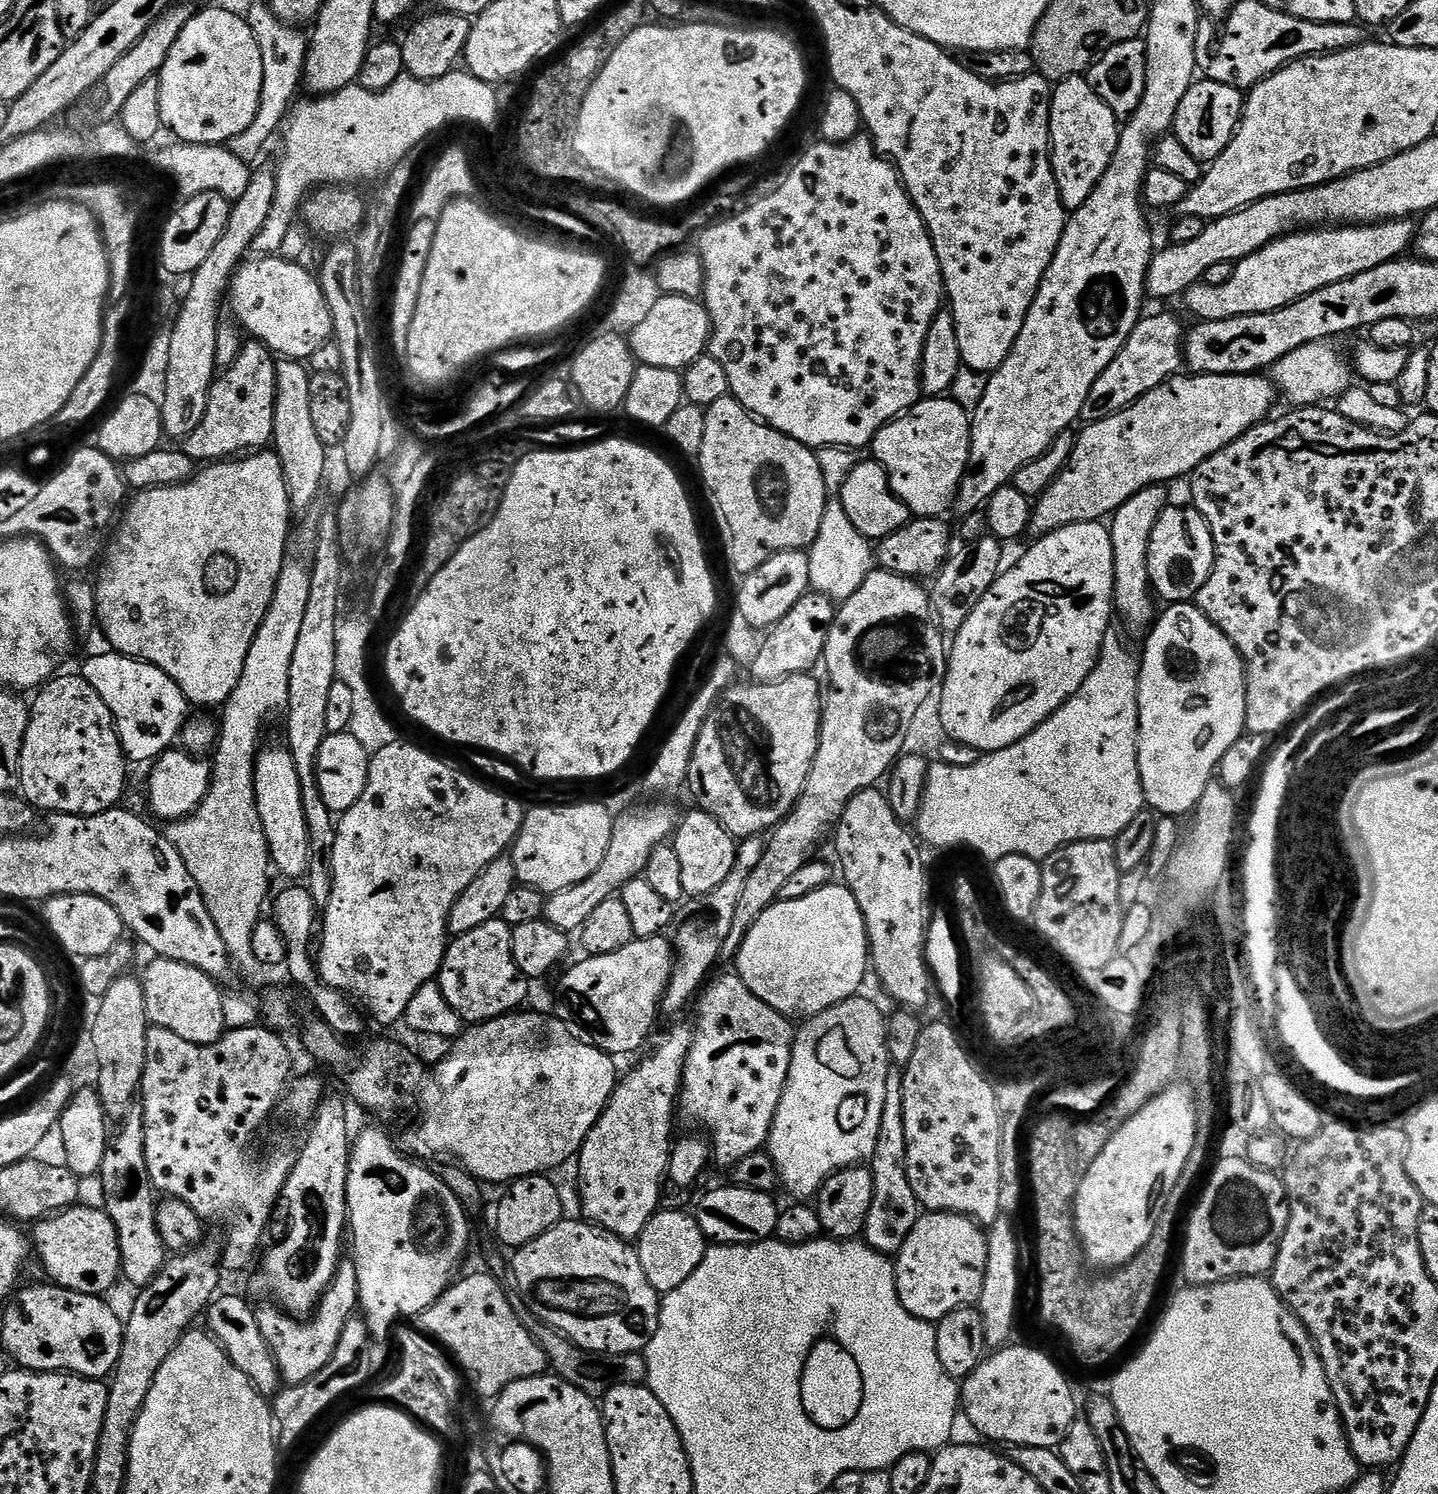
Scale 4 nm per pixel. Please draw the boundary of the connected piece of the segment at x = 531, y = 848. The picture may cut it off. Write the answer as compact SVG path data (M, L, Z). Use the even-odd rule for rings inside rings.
M576 803L565 808L541 806L527 809L524 825L510 849L520 884L551 894L574 886L599 870L610 846L614 816L602 805L592 803Z

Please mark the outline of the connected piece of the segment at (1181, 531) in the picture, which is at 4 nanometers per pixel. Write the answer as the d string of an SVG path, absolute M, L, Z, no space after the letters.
M1169 504L1154 524L1147 550L1147 573L1153 593L1166 604L1191 603L1210 578L1215 557L1213 534L1202 514L1191 506L1182 508Z

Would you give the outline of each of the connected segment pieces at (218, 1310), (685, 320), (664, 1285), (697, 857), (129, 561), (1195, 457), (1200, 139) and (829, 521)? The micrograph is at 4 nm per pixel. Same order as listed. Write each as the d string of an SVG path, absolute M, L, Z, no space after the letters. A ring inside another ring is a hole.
M217 1295L206 1309L207 1331L221 1344L224 1353L252 1380L252 1385L260 1391L261 1396L272 1398L281 1389L280 1371L276 1365L270 1346L266 1346L266 1338L258 1330L258 1322L253 1305L248 1305L240 1296Z
M664 294L650 314L634 326L630 343L637 361L643 366L686 370L698 357L705 355L711 337L712 323L699 299Z
M657 1210L650 1222L646 1222L634 1247L650 1286L654 1286L656 1292L667 1294L678 1290L678 1286L682 1286L682 1282L686 1282L686 1278L698 1270L698 1262L702 1262L706 1251L706 1241L704 1231L691 1211Z
M693 810L693 812L686 813L685 816L683 813L679 817L671 846L674 850L678 850L678 859L682 865L682 890L685 897L705 896L710 894L710 890L718 890L718 886L722 886L722 882L726 882L730 870L734 870L738 847L737 837L731 836L722 826L722 822L718 822L718 818L711 816L709 812Z
M256 450L243 458L229 458L209 463L201 467L187 484L166 486L165 488L148 488L144 492L133 495L132 505L125 507L119 521L120 533L116 541L109 543L103 557L104 569L100 572L100 581L95 581L96 618L99 627L104 627L104 636L108 639L107 647L123 656L133 656L135 660L145 660L147 664L158 666L182 690L189 705L200 710L219 709L234 694L234 686L238 686L238 678L242 678L242 670L246 666L246 654L250 654L250 642L254 642L254 634L258 634L258 626L262 618L266 618L266 610L274 598L274 590L278 586L280 571L284 565L284 557L290 548L288 527L292 524L294 513L290 506L290 494L286 490L286 478L282 470L282 462L275 451Z
M1177 374L1166 383L1160 384L1154 390L1150 390L1146 395L1139 398L1128 408L1123 408L1121 412L1116 412L1112 416L1107 416L1095 422L1085 423L1084 429L1079 429L1076 437L1076 445L1072 451L1072 457L1068 459L1068 465L1064 467L1063 472L1057 476L1056 481L1035 501L1032 509L1032 521L1030 532L1033 537L1039 538L1050 534L1054 530L1058 530L1062 526L1070 526L1071 524L1090 524L1093 522L1103 521L1105 518L1111 517L1113 512L1121 508L1130 498L1134 498L1134 494L1138 494L1144 488L1153 486L1164 486L1169 482L1167 480L1176 480L1179 476L1187 477L1196 467L1199 466L1206 458L1210 458L1218 450L1222 450L1230 442L1234 442L1242 435L1243 432L1249 432L1252 427L1269 419L1272 403L1278 397L1278 389L1271 379L1264 374L1249 374L1246 376L1206 376L1203 374Z
M1207 78L1197 79L1186 90L1186 98L1182 98L1182 106L1178 106L1178 114L1172 123L1175 138L1201 162L1211 162L1230 146L1236 129L1240 126L1240 118L1244 114L1246 96L1234 86L1226 86L1222 82L1214 82Z
M839 498L829 499L822 514L822 526L818 526L818 538L814 538L807 553L811 591L826 594L837 602L850 599L854 590L858 590L858 586L862 586L862 582L866 582L866 578L874 570L873 541L854 530L854 522L850 522Z

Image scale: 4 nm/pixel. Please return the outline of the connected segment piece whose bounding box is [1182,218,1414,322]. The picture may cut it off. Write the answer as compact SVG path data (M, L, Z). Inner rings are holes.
M1411 219L1385 220L1379 224L1358 224L1355 226L1317 226L1311 230L1297 230L1279 240L1266 245L1262 250L1250 254L1235 265L1228 282L1220 286L1210 286L1203 282L1193 284L1182 297L1182 303L1196 315L1197 321L1225 320L1250 314L1266 314L1276 312L1280 308L1290 306L1306 294L1314 294L1314 290L1322 290L1322 286L1330 286L1334 282L1342 282L1354 274L1362 274L1366 270L1374 270L1374 266L1385 264L1391 260L1401 259L1404 252L1413 247L1414 224Z

